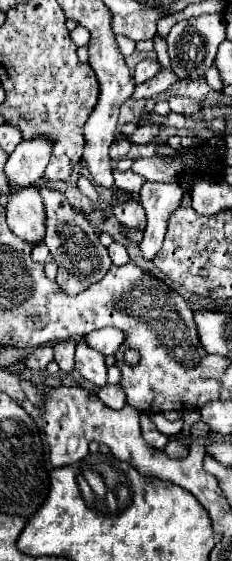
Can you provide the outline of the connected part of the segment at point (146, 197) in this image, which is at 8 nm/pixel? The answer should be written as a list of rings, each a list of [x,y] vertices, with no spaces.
[[[146,181],[142,191],[142,207],[148,215],[148,225],[144,231],[144,237],[140,241],[140,249],[146,259],[152,259],[154,253],[160,251],[170,213],[178,209],[182,203],[184,191],[178,183],[150,183]]]

